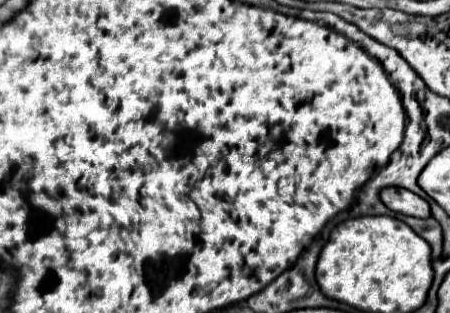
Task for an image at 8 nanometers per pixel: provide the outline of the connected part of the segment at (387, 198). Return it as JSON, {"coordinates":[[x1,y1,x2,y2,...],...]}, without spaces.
{"coordinates":[[386,187,386,189,382,189,380,199,390,211,396,211,402,215,412,215,412,217,430,217,430,205,416,193,410,193,408,189]]}

